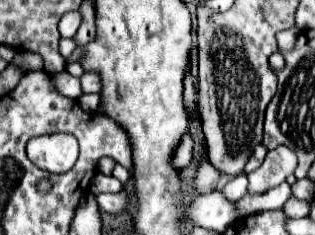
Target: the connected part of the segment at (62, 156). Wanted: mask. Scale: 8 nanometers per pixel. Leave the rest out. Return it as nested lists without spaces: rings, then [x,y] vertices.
[[[39,136],[27,142],[27,156],[41,170],[63,174],[77,160],[77,140],[73,136]]]

